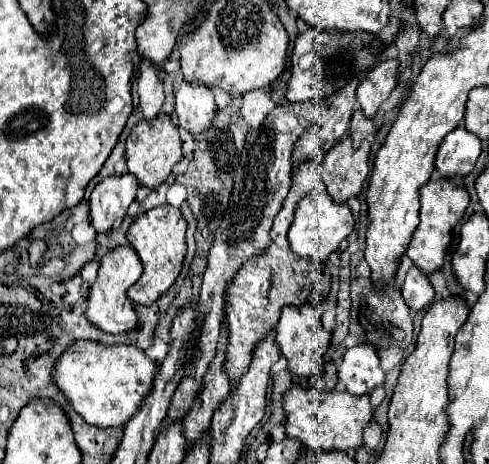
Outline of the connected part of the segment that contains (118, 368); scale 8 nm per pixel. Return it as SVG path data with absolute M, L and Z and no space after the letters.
M95 340L73 342L53 366L53 382L69 400L71 408L101 428L121 428L141 406L143 396L153 388L157 364L133 346L103 346Z

